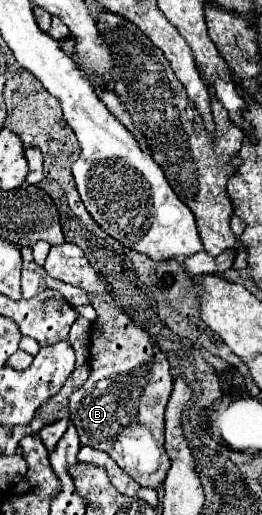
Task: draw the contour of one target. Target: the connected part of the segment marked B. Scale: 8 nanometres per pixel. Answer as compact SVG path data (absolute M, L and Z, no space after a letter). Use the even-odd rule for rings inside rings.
M73 243L51 247L45 271L53 279L61 279L85 291L97 311L97 319L91 325L89 345L91 373L87 381L69 395L69 413L81 445L105 451L139 485L159 489L169 471L169 457L163 447L163 429L165 405L173 391L173 379L165 355L151 345L149 333L133 325L133 321L123 313L111 297L111 287L99 277L81 247Z

